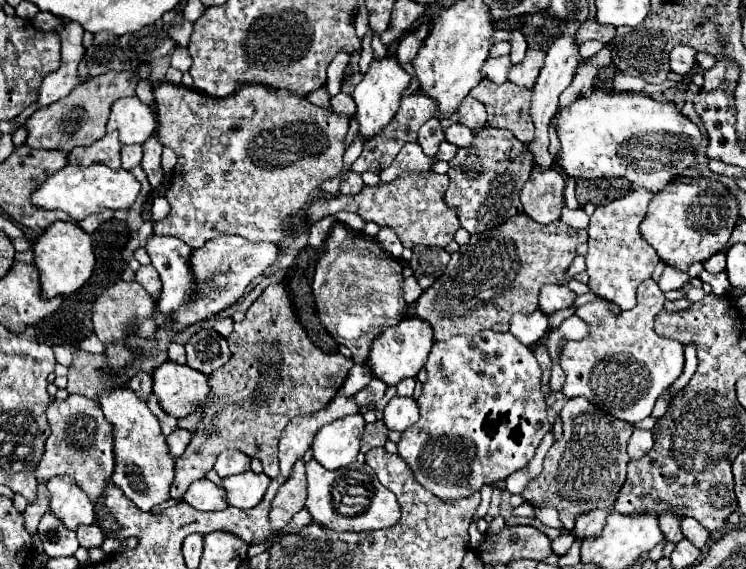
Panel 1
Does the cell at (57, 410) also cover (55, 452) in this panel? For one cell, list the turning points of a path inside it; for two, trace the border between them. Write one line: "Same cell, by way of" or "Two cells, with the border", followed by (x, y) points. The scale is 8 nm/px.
Same cell, by way of (59, 431)

